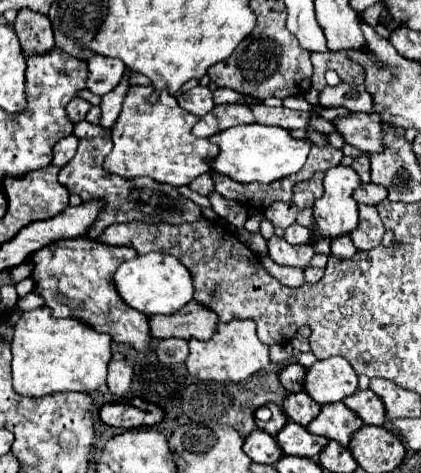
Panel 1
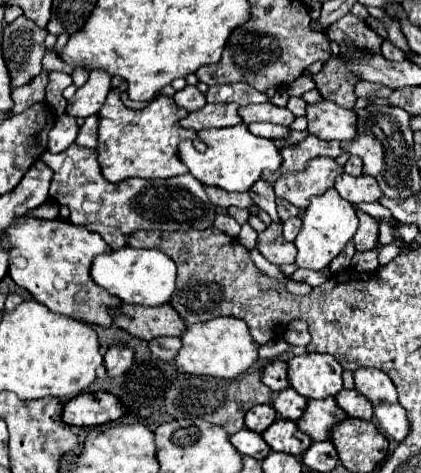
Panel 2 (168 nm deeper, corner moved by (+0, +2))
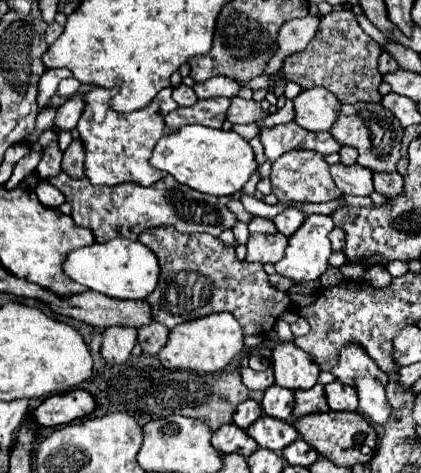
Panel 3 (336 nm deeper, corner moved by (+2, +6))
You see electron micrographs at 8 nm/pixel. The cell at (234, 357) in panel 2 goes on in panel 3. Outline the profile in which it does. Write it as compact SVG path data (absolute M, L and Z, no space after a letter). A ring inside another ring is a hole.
M221 312L221 314L211 314L211 316L203 316L199 320L189 320L187 324L179 324L169 332L167 344L161 348L159 352L159 362L165 368L177 368L177 370L195 370L195 372L219 372L223 370L239 352L243 350L243 328L239 326L239 322L235 320L235 316L231 316L229 312Z

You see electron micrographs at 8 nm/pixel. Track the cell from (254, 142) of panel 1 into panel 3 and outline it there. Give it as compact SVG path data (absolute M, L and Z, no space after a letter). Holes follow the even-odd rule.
M199 124L183 126L177 132L163 136L155 144L151 166L155 170L171 174L179 184L211 196L233 196L235 192L241 192L257 168L249 142L243 140L237 132L211 130Z

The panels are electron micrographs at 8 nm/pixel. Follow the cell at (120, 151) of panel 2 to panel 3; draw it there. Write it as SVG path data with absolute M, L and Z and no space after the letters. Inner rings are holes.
M91 88L85 92L85 108L79 118L77 130L85 148L85 176L95 186L115 186L123 182L135 182L141 186L151 186L163 178L163 172L153 170L149 164L153 146L163 136L163 118L177 108L171 98L171 88L163 88L147 108L119 114L109 108L109 90Z

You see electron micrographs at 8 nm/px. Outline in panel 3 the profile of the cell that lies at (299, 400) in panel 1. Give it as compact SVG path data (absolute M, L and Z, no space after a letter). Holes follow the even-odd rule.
M269 386L263 394L261 408L267 416L279 418L279 420L289 420L291 410L293 410L293 392L281 386Z

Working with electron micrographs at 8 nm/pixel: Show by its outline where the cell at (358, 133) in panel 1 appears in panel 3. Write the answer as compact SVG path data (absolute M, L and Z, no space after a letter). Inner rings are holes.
M307 88L293 98L295 122L311 132L329 130L339 114L339 100L327 88Z

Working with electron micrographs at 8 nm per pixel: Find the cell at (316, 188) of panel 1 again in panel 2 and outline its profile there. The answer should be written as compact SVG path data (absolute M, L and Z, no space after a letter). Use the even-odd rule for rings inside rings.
M315 158L305 172L283 174L275 182L275 194L299 208L307 208L309 198L329 190L341 174L343 168L333 158Z

